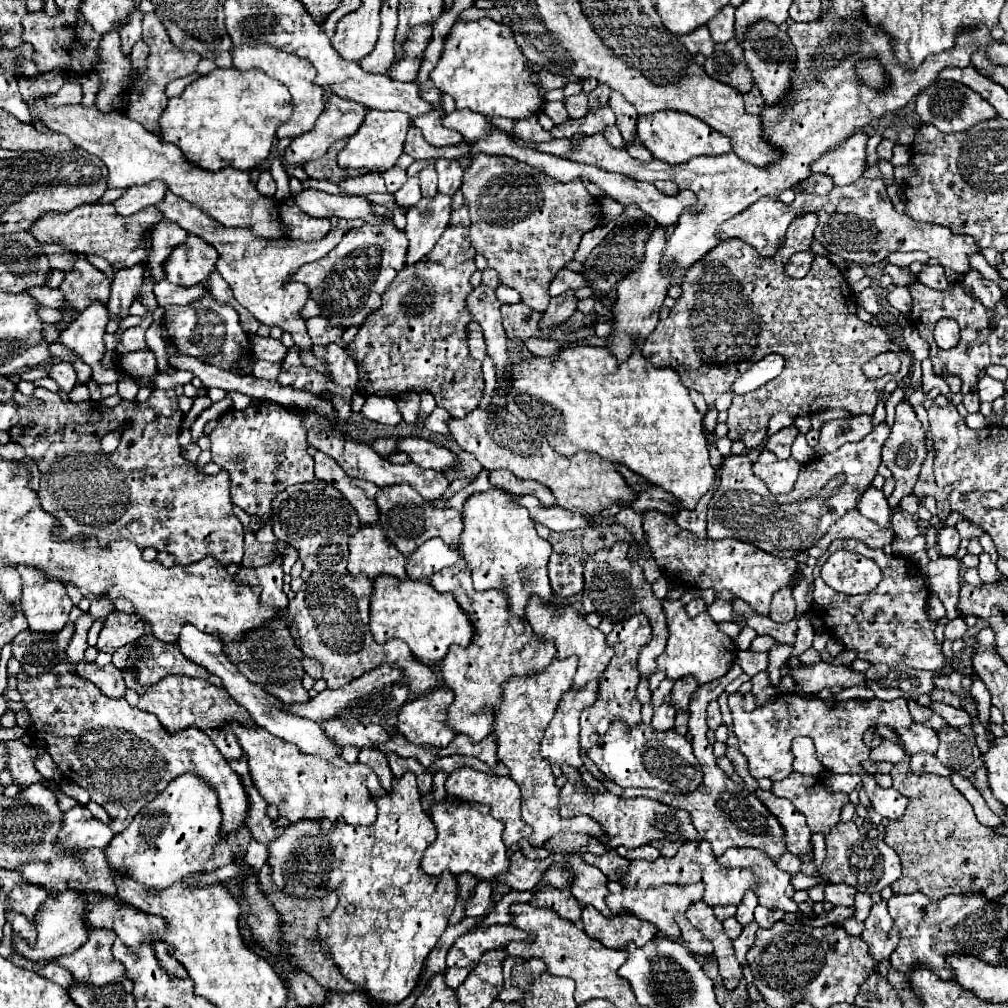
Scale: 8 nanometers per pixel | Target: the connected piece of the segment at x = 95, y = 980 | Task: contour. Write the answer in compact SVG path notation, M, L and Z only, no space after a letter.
M91 930L91 938L79 946L73 954L61 956L55 962L63 968L67 968L73 978L87 986L107 986L117 984L125 976L125 968L119 960L111 956L111 946L115 942L117 934L109 930Z

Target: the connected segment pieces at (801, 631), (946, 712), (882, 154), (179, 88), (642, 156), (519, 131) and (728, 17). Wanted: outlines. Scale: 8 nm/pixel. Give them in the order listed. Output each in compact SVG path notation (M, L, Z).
M804 614L803 616L801 616L798 619L797 623L798 631L794 644L794 649L790 656L791 658L798 657L801 652L804 652L805 650L807 650L807 648L810 648L815 636L815 631L809 624L808 614Z
M933 702L931 706L929 706L935 714L939 714L941 718L945 718L947 720L947 724L949 726L953 726L953 728L961 728L961 726L971 726L971 714L967 714L965 710L955 710L955 708L951 708L951 706L947 706L947 704L939 704L939 702Z
M881 140L881 144L877 146L877 156L879 160L877 162L889 162L893 158L893 142L891 140Z
M193 72L193 74L189 74L189 76L183 76L183 78L179 78L179 80L175 80L175 82L171 82L169 86L167 86L167 98L173 98L173 96L179 96L183 90L185 90L185 86L187 84L191 84L193 80L197 80L201 74L199 72Z
M627 144L625 146L625 150L633 156L633 158L637 158L637 160L641 160L641 162L649 162L653 156L651 156L651 152L647 150L647 148L643 148L643 146L635 146L635 144Z
M537 118L515 120L513 134L517 138L521 138L523 142L529 142L529 144L541 144L541 142L551 142L553 140L553 136L537 124Z
M725 6L725 8L723 8L715 18L711 18L711 22L707 24L707 28L711 30L711 36L713 36L715 42L725 44L725 42L729 42L729 40L733 38L733 34L735 34L735 30L733 30L733 22L735 22L733 14L735 14L735 8L733 8L733 6Z

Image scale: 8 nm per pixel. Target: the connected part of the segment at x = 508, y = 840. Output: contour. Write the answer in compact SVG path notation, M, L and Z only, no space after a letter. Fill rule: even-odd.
M459 768L455 772L449 774L447 782L445 782L445 790L453 796L457 796L463 802L475 802L475 804L487 804L491 808L493 818L501 820L505 824L505 832L503 832L503 842L507 848L519 844L523 838L531 836L531 826L527 826L521 818L521 794L519 794L519 786L509 778L509 776L495 776L495 774L485 774L485 772L477 772L473 768Z

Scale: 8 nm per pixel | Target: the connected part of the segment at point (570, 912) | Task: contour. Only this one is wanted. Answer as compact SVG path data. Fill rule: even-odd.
M547 886L543 890L539 890L531 900L531 906L547 906L553 912L557 912L561 918L577 922L581 920L581 906L579 902L571 896L571 892L561 892L553 886Z

